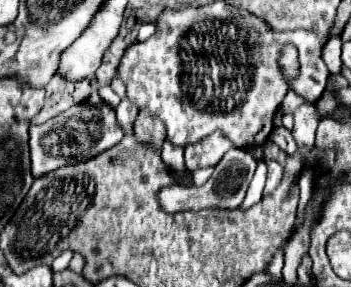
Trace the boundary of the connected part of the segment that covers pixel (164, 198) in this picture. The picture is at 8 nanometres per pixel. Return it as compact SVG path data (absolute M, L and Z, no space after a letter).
M232 148L224 154L224 158L216 164L214 174L210 176L210 180L204 186L184 186L184 184L172 184L172 186L164 186L156 192L156 200L160 204L160 208L168 214L176 214L182 210L204 210L204 208L224 208L224 210L232 210L238 208L244 200L244 194L248 190L248 184L254 176L256 170L256 158L252 158L252 154L248 150L240 150L240 148Z

